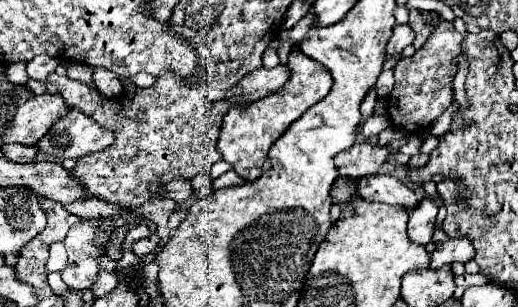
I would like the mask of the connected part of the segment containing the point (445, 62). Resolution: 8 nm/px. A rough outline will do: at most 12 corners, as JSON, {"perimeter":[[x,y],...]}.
{"perimeter":[[440,21],[394,67],[394,127],[430,127],[454,101],[462,35]]}

